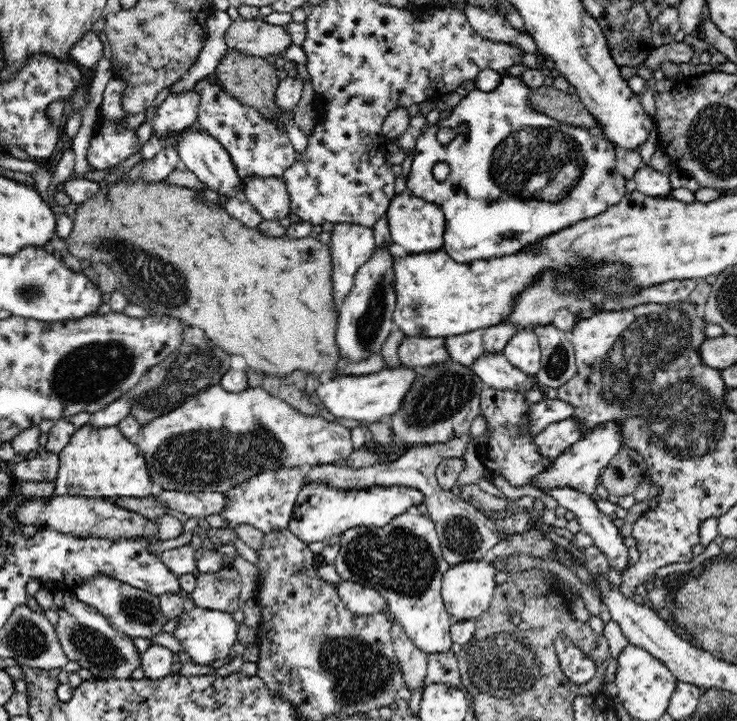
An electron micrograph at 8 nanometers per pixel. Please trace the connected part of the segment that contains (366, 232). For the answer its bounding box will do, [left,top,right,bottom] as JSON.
[325,223,377,309]

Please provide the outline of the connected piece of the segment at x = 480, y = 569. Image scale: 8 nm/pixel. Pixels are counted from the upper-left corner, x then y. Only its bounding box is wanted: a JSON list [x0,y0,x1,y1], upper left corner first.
[441,560,501,622]

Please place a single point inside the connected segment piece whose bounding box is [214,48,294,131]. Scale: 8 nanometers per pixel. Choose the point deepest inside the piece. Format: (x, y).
(252, 81)

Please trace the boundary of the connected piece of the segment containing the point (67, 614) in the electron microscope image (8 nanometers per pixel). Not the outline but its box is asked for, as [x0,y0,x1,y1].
[55,591,141,679]

